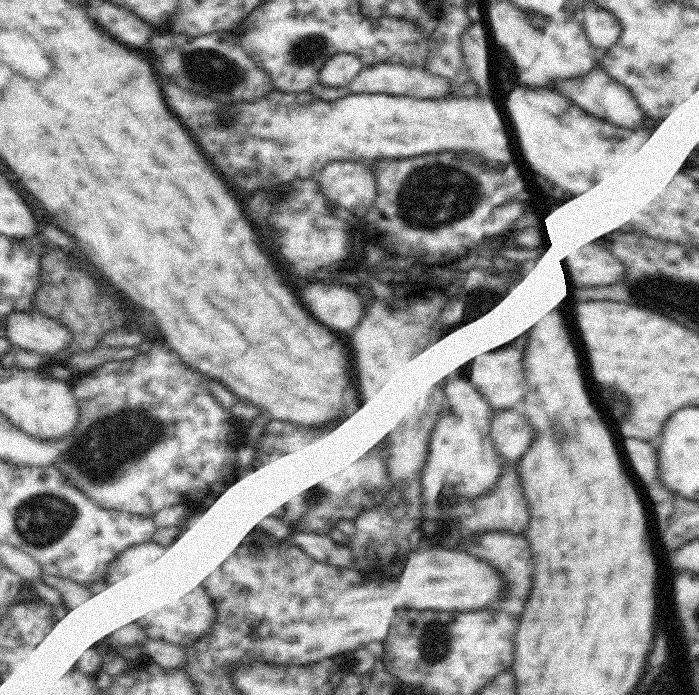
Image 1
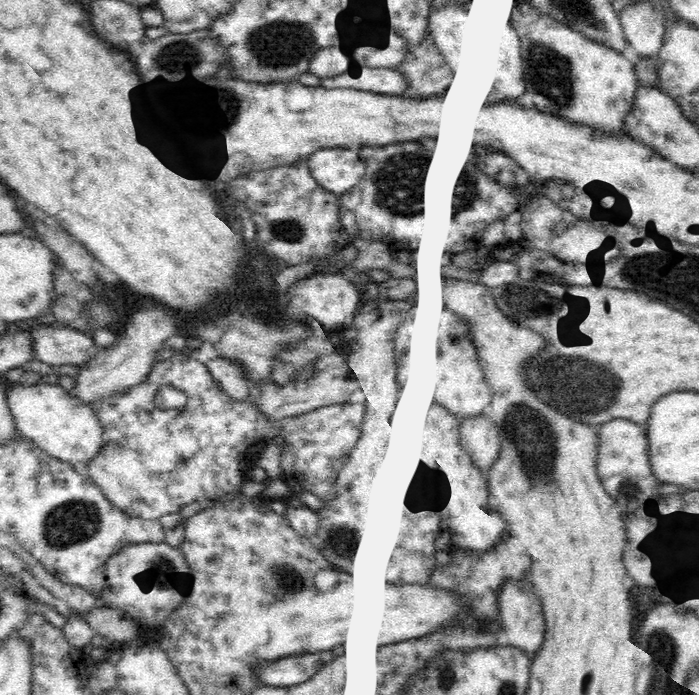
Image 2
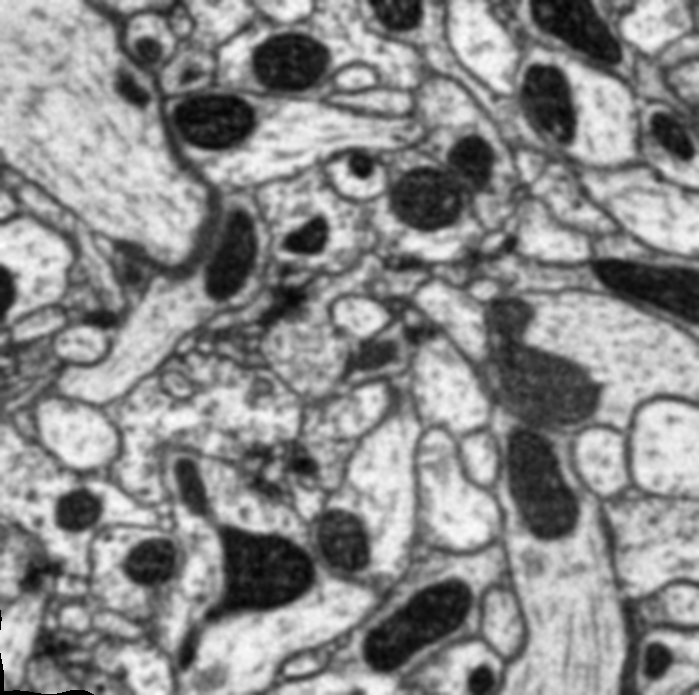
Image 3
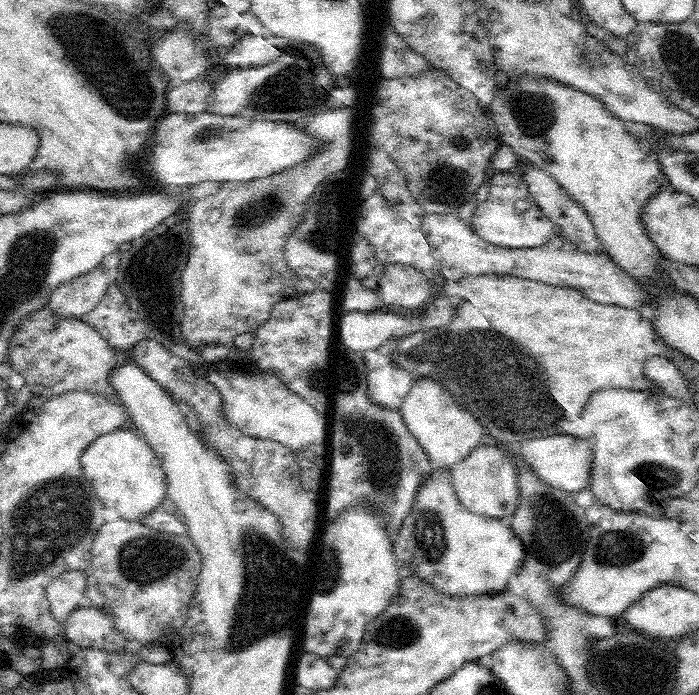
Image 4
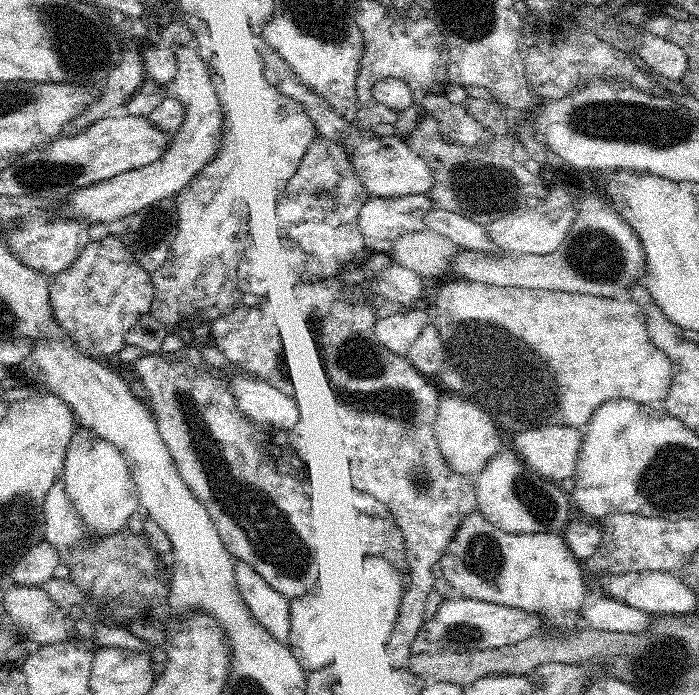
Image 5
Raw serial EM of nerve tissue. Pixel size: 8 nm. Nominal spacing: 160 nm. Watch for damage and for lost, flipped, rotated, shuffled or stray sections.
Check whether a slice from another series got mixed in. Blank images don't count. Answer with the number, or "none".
none

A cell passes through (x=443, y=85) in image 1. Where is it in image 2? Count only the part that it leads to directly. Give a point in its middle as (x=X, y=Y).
(x=381, y=82)

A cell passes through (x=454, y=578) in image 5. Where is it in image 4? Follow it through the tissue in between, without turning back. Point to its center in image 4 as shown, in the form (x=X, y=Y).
(x=462, y=555)

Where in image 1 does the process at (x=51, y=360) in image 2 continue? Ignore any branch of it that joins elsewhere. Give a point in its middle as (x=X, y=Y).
(x=31, y=332)

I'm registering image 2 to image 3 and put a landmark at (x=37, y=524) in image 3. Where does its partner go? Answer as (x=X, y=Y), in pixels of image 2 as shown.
(x=39, y=533)

